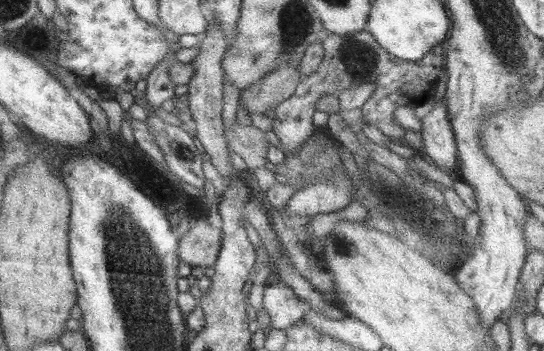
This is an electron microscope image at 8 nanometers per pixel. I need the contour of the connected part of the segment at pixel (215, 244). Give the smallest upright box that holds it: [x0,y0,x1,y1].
[178,218,222,267]

